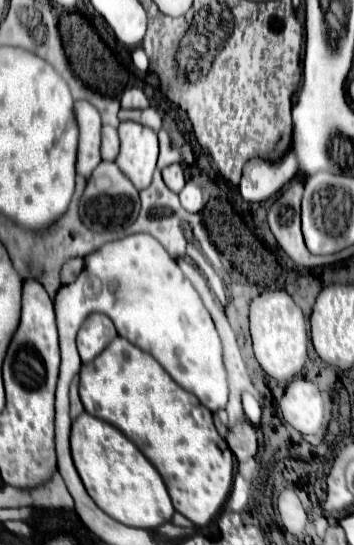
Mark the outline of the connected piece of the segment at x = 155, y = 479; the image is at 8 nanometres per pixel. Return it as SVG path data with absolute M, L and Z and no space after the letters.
M81 413L71 427L71 455L89 497L109 517L123 525L145 529L157 529L171 521L175 509L161 475L117 427Z

